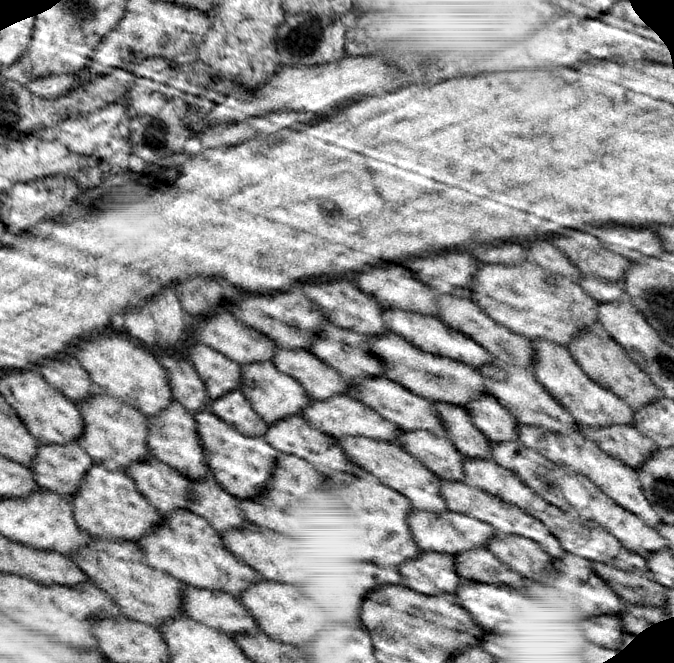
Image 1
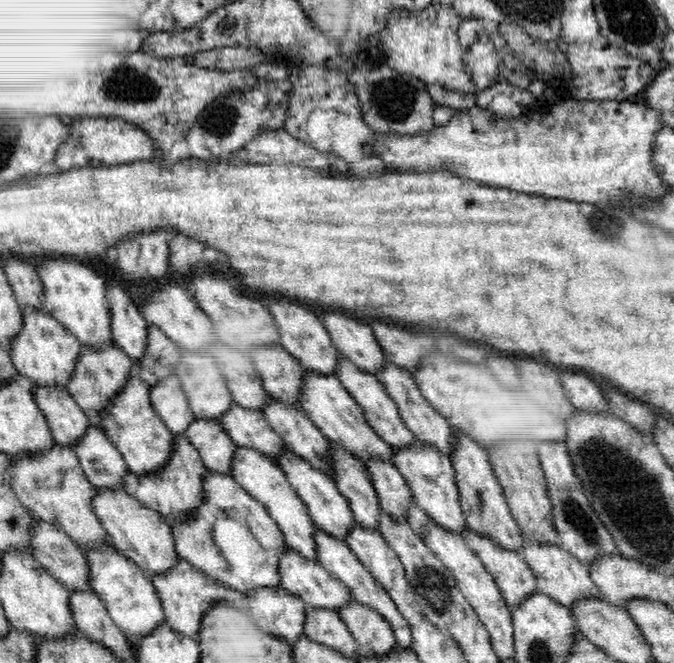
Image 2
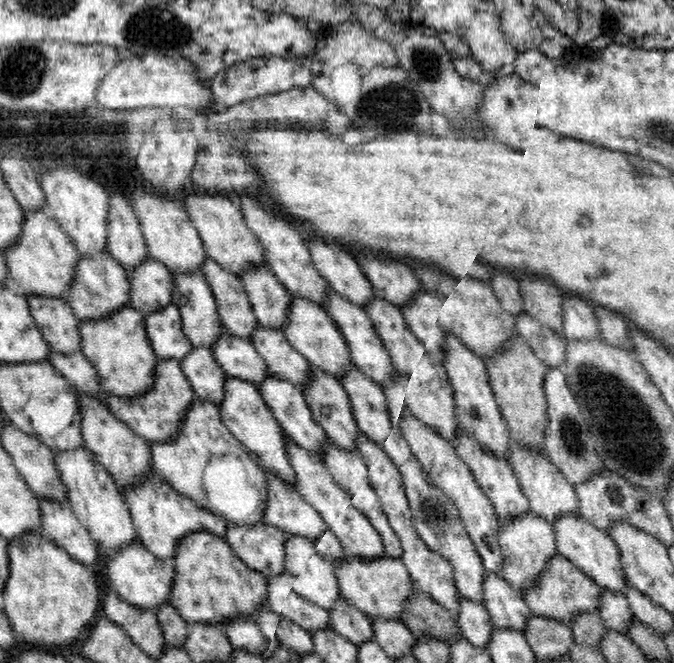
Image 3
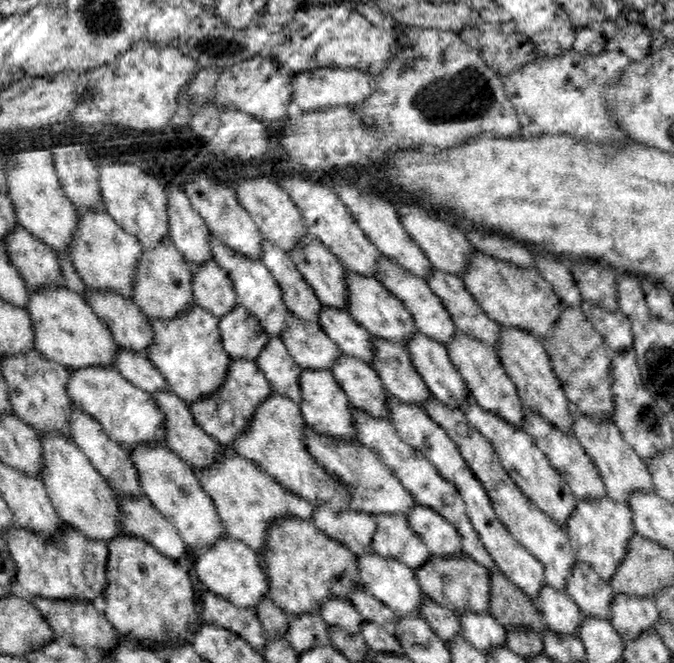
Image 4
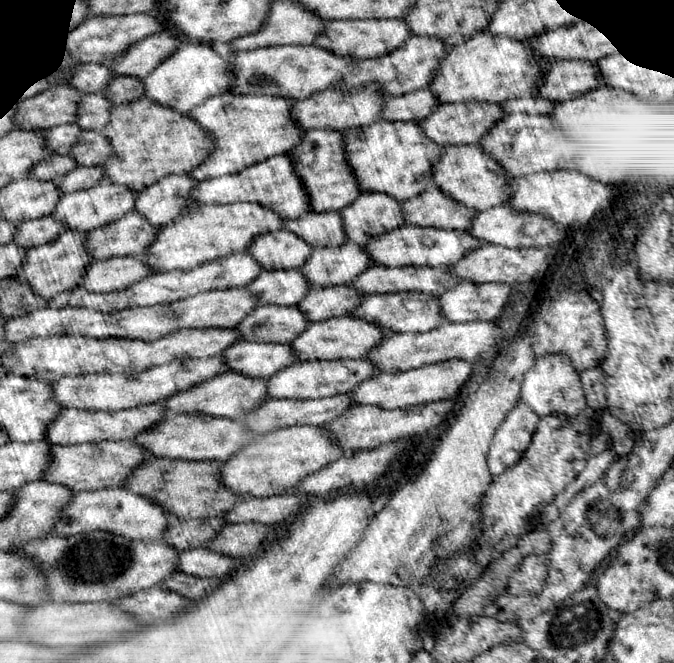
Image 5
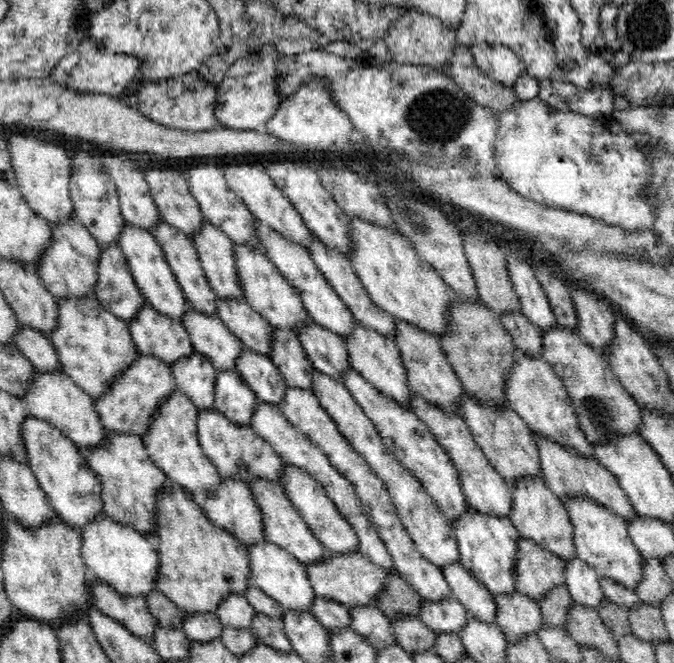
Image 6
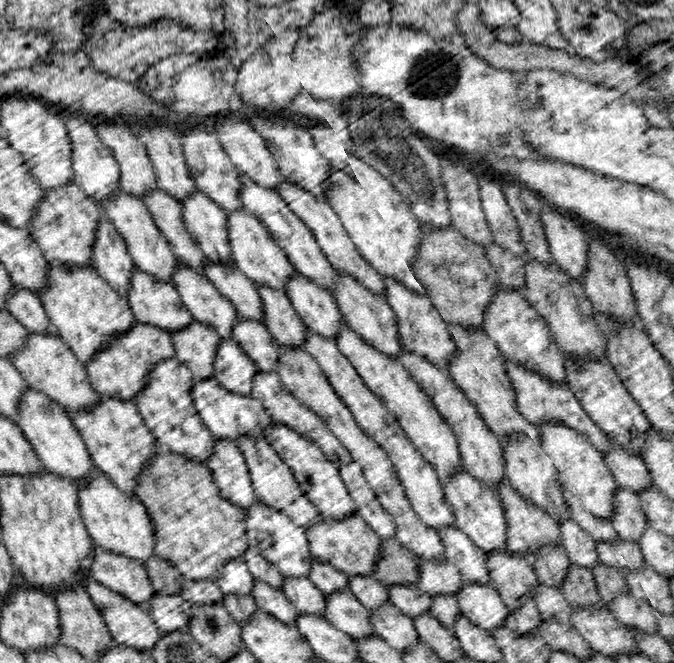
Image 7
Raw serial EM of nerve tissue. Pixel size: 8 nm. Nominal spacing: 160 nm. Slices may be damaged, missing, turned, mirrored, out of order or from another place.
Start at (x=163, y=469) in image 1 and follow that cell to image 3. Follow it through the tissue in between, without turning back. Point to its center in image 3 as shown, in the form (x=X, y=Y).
(x=55, y=319)

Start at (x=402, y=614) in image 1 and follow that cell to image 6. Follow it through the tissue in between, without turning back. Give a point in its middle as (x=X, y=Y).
(x=200, y=565)

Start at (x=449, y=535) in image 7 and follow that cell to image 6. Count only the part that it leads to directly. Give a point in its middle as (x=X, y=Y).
(x=480, y=603)

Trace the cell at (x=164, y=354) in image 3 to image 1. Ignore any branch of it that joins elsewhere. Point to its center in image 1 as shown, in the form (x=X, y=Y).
(x=233, y=409)

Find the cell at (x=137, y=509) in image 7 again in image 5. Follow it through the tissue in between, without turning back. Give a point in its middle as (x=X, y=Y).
(x=192, y=74)

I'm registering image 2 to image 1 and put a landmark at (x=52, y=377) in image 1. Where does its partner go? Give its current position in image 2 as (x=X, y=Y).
(x=29, y=298)

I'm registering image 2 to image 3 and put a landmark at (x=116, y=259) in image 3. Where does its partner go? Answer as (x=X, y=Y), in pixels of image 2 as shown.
(x=97, y=325)

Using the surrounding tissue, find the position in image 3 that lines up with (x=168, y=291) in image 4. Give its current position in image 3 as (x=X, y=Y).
(x=82, y=274)

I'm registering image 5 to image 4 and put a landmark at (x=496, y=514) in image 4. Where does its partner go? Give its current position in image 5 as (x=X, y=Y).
(x=68, y=341)

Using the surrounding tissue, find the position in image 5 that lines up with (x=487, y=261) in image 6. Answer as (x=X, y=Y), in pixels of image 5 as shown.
(x=294, y=533)

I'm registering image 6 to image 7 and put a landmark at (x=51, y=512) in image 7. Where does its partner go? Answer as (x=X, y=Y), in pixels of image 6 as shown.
(x=35, y=528)

